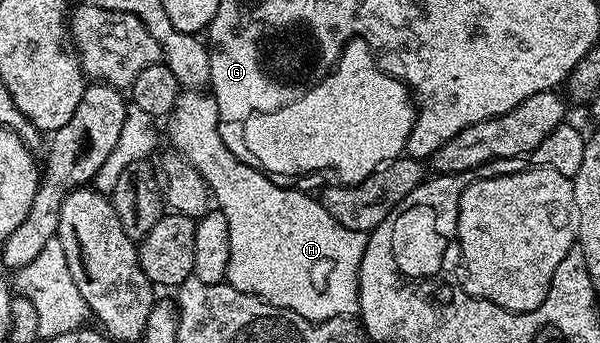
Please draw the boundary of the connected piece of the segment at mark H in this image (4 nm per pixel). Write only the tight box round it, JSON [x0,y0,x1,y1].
[167,89,368,320]

